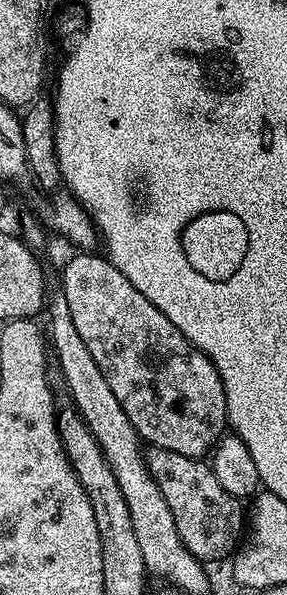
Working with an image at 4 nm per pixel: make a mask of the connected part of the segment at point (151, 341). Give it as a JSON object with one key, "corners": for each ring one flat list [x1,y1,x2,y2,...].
{"corners":[[73,253,59,282,70,316,90,356,94,356,94,364,98,364,102,376,106,376,106,384,110,384,118,404,122,404,122,412,126,412,130,424,134,424,137,434,149,447,157,446,182,456,203,459,228,426,226,392,222,376,218,376,218,368,214,368,201,350,195,350,186,336,182,336,182,332,178,332,178,328,170,324,170,320,166,320,166,316,162,316,162,312,158,312,142,292,138,292,138,288,134,288,134,284,130,284,130,280,126,280,126,276,122,276,107,257,97,254]]}

